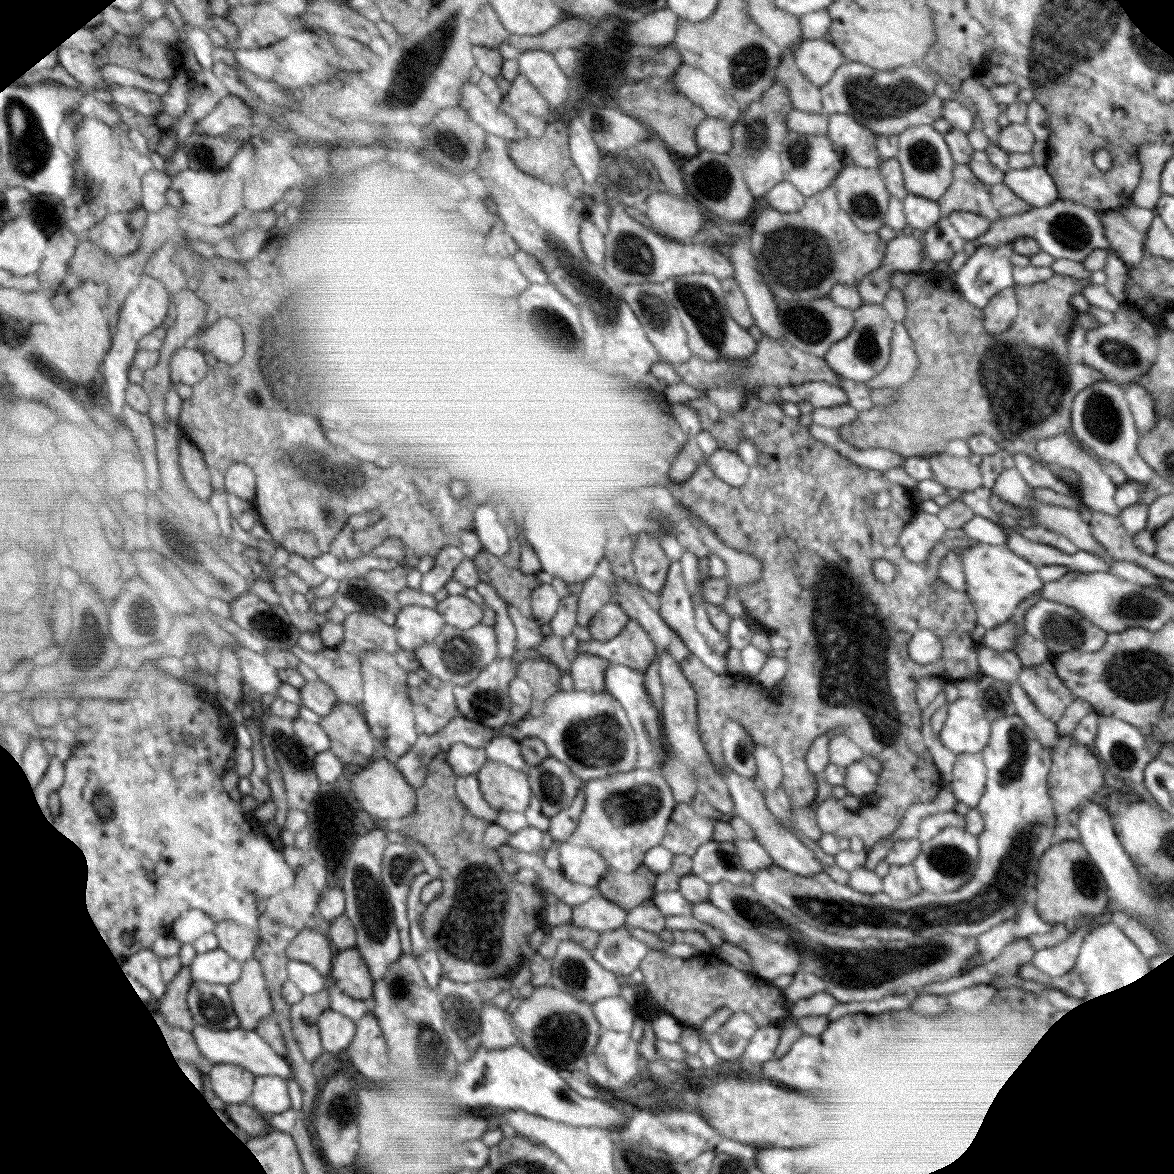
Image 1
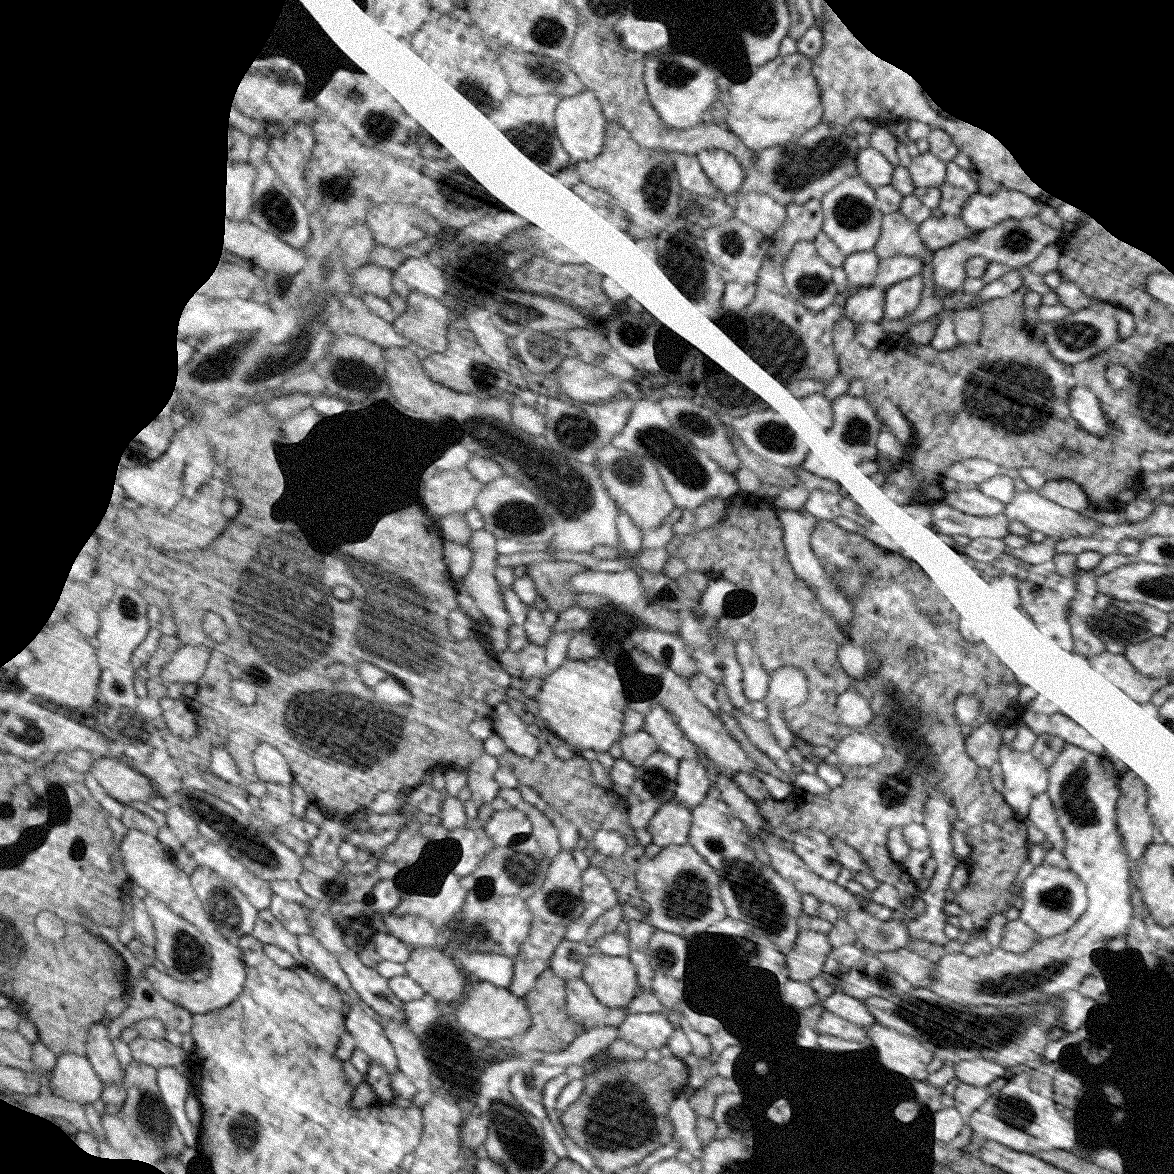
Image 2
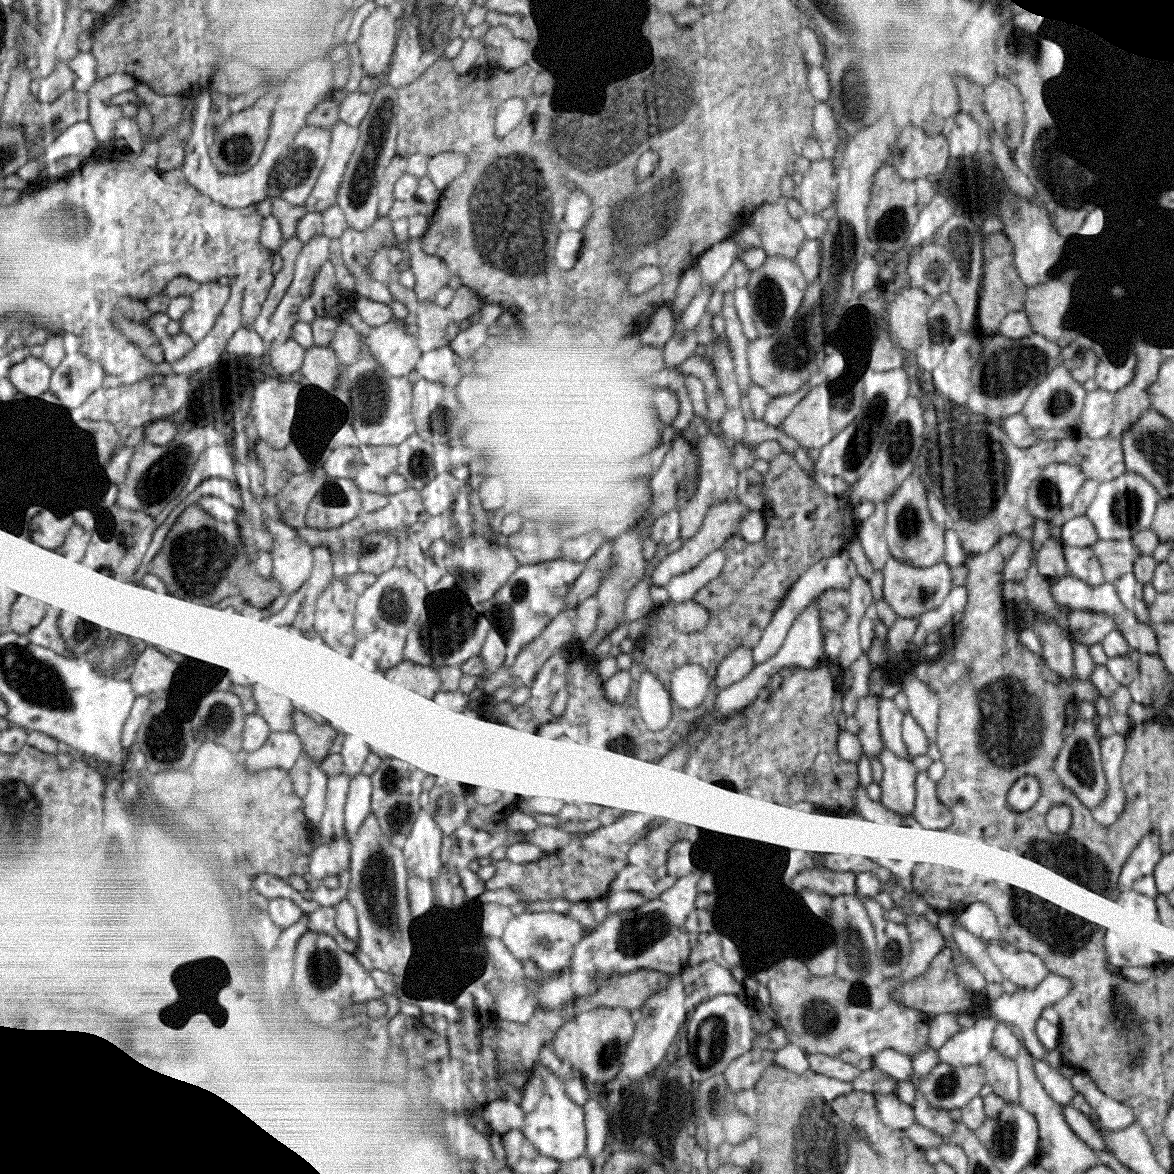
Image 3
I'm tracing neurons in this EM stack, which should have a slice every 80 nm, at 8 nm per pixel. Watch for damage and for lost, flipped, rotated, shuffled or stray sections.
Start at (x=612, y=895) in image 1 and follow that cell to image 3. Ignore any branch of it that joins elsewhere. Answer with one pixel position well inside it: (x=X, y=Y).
(x=316, y=738)

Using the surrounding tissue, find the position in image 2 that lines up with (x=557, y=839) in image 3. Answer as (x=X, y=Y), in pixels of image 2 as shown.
(x=953, y=846)

